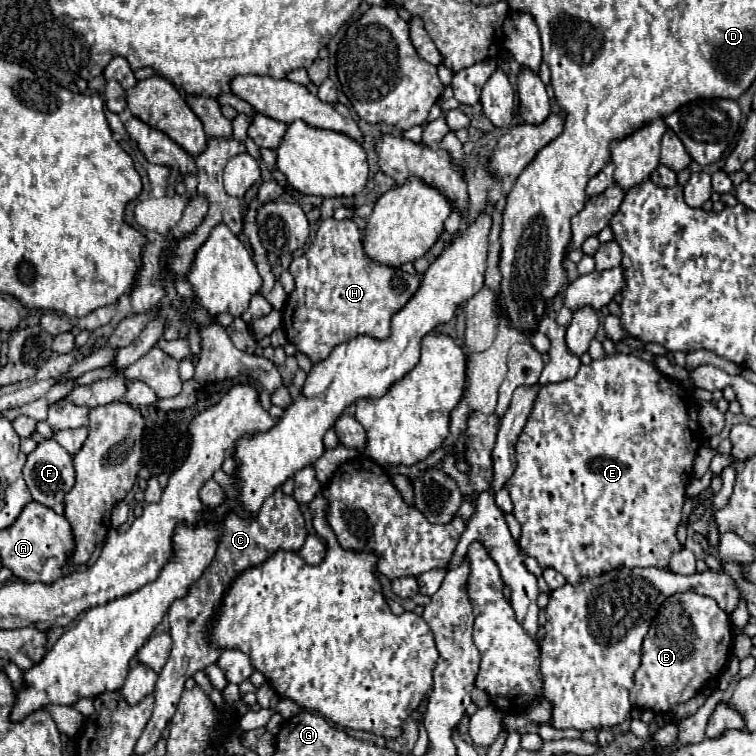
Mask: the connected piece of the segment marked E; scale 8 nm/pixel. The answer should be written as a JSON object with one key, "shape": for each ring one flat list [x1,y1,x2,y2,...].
{"shape":[[616,354,616,356,606,356,602,360,592,360,588,366,580,366,578,374,570,380,562,380,556,384,546,384,540,388,532,418,528,418,522,434,518,436,516,442,516,470,504,484,506,490,510,492,514,510,512,514,522,526,520,534,520,548,526,556,532,556,538,560,540,568,554,568,560,572,566,582,578,584,580,578,594,578,604,572,616,570,616,568,668,568,670,556,684,546,676,538,676,528,682,520,682,504,686,500,686,484,692,478,692,466,694,466,694,456,698,448,702,446,702,434,700,434,700,424,698,424,698,402,678,384,670,382,666,376,662,376,652,364,636,358,636,356,626,356,626,354]]}

